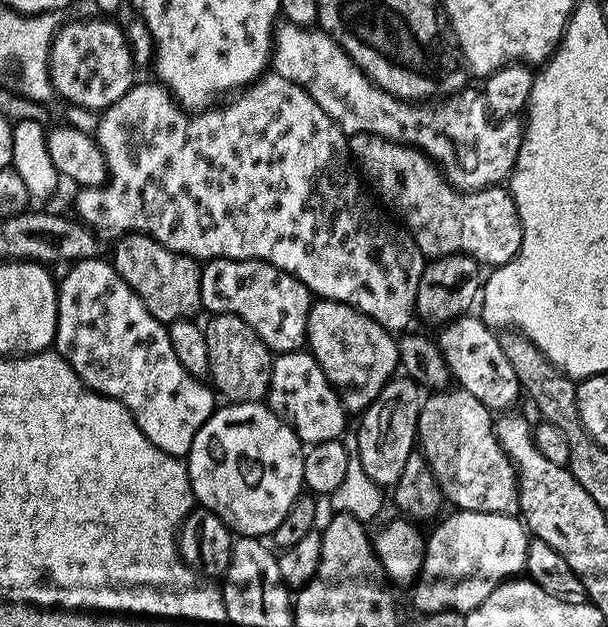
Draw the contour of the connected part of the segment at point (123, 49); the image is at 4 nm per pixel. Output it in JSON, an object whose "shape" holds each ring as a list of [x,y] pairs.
{"shape":[[[103,18],[77,19],[67,19],[54,36],[50,81],[59,97],[78,108],[111,108],[136,80],[136,65],[123,25]]]}

